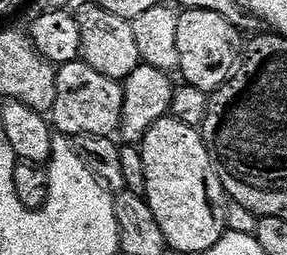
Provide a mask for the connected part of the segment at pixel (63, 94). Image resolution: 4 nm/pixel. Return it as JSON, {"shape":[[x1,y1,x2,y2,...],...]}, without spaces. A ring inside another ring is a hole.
{"shape":[[82,60,58,67,58,72,57,100,49,112,54,129,72,140,82,134,106,138,118,135,123,111,123,82,101,76,97,68,89,68]]}

